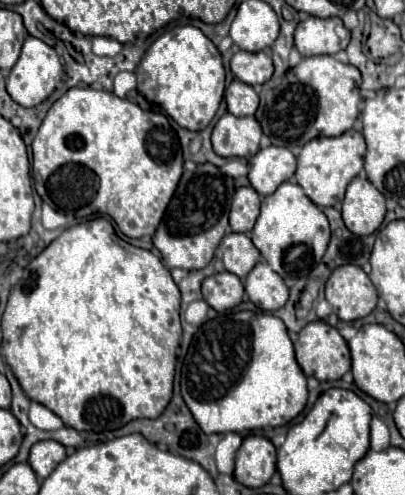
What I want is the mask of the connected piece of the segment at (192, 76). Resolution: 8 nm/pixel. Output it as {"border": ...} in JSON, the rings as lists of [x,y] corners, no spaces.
{"border":[[[183,26],[159,36],[139,62],[137,90],[159,104],[181,128],[203,130],[213,120],[225,90],[225,68],[215,44],[195,26]]]}

